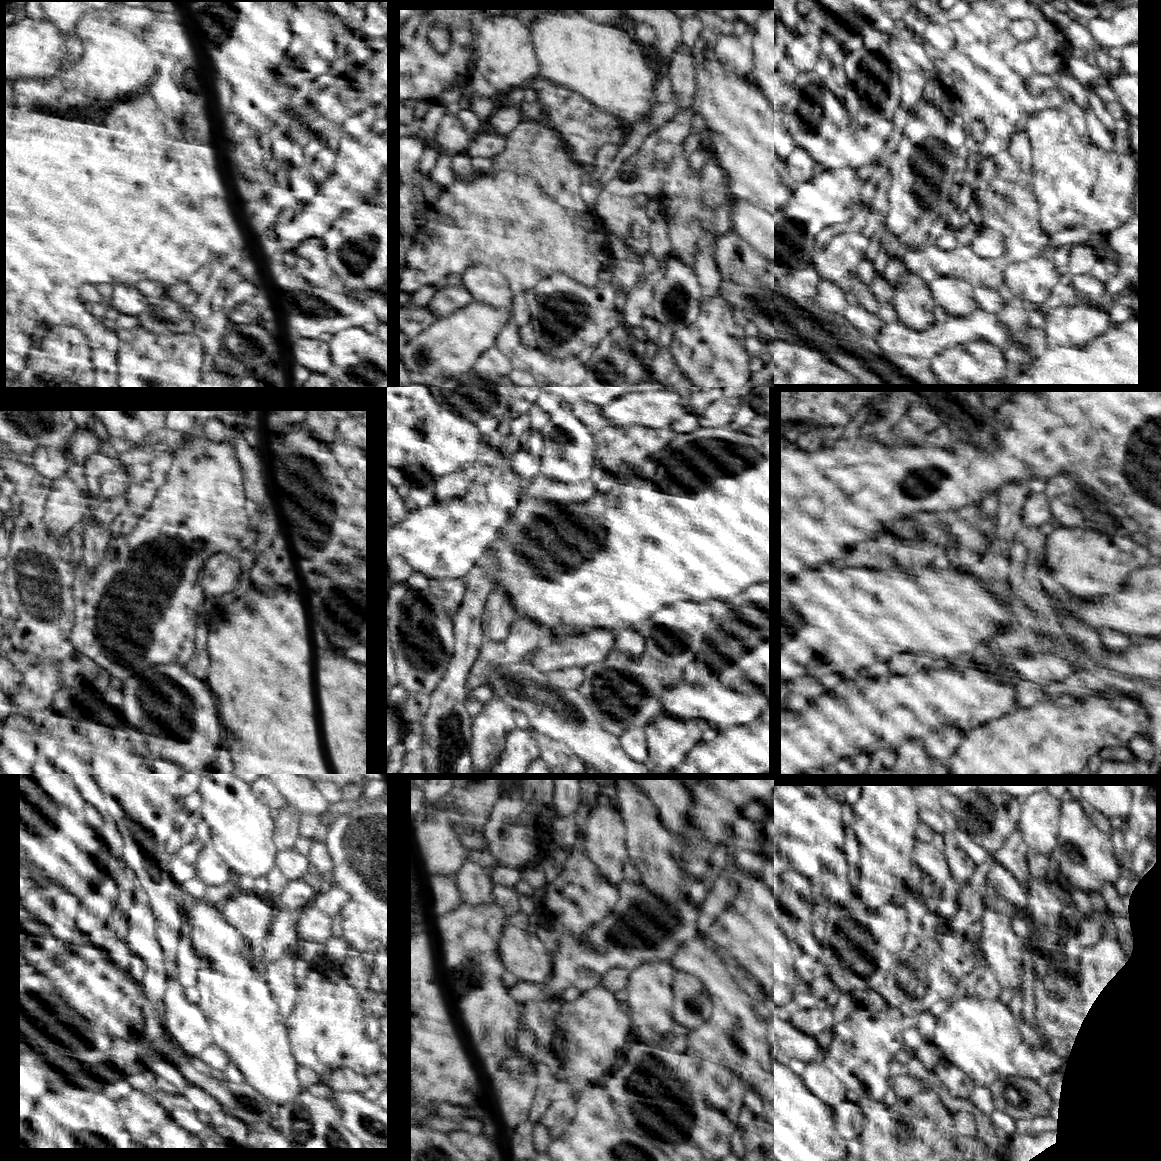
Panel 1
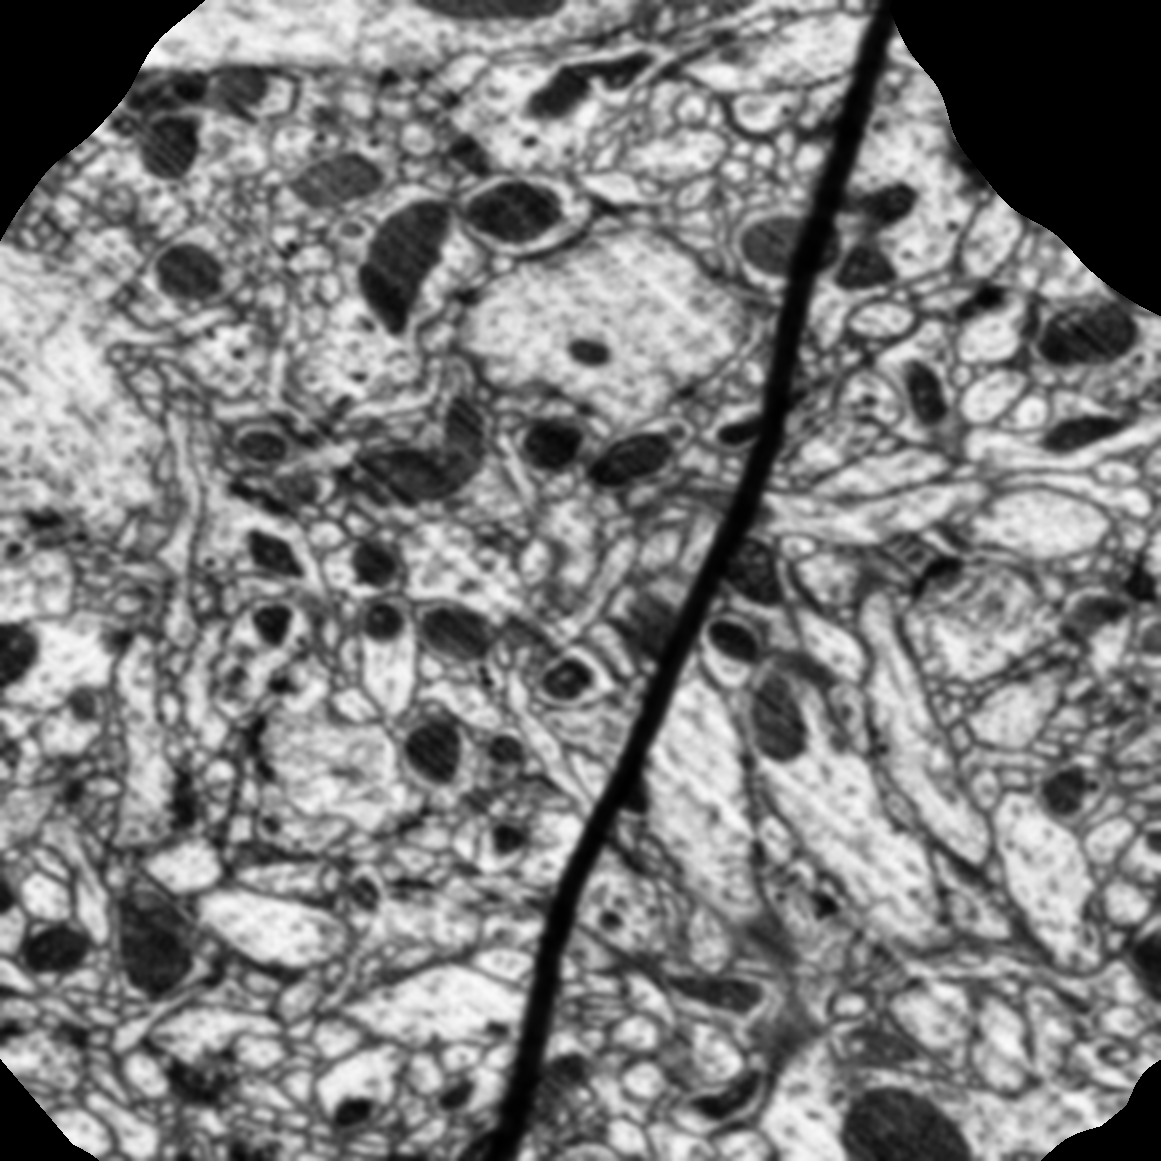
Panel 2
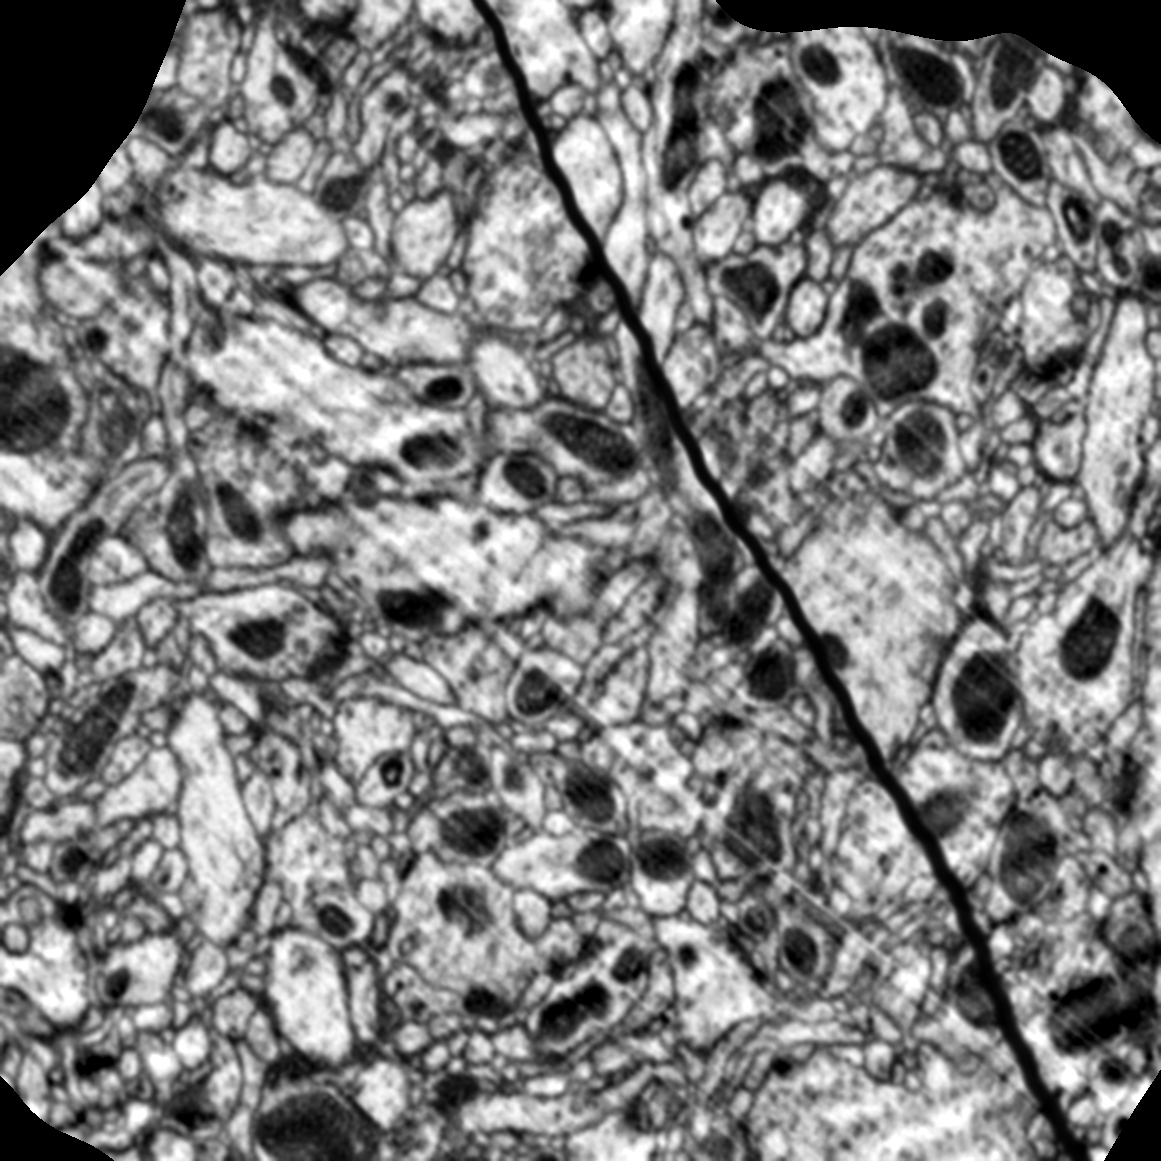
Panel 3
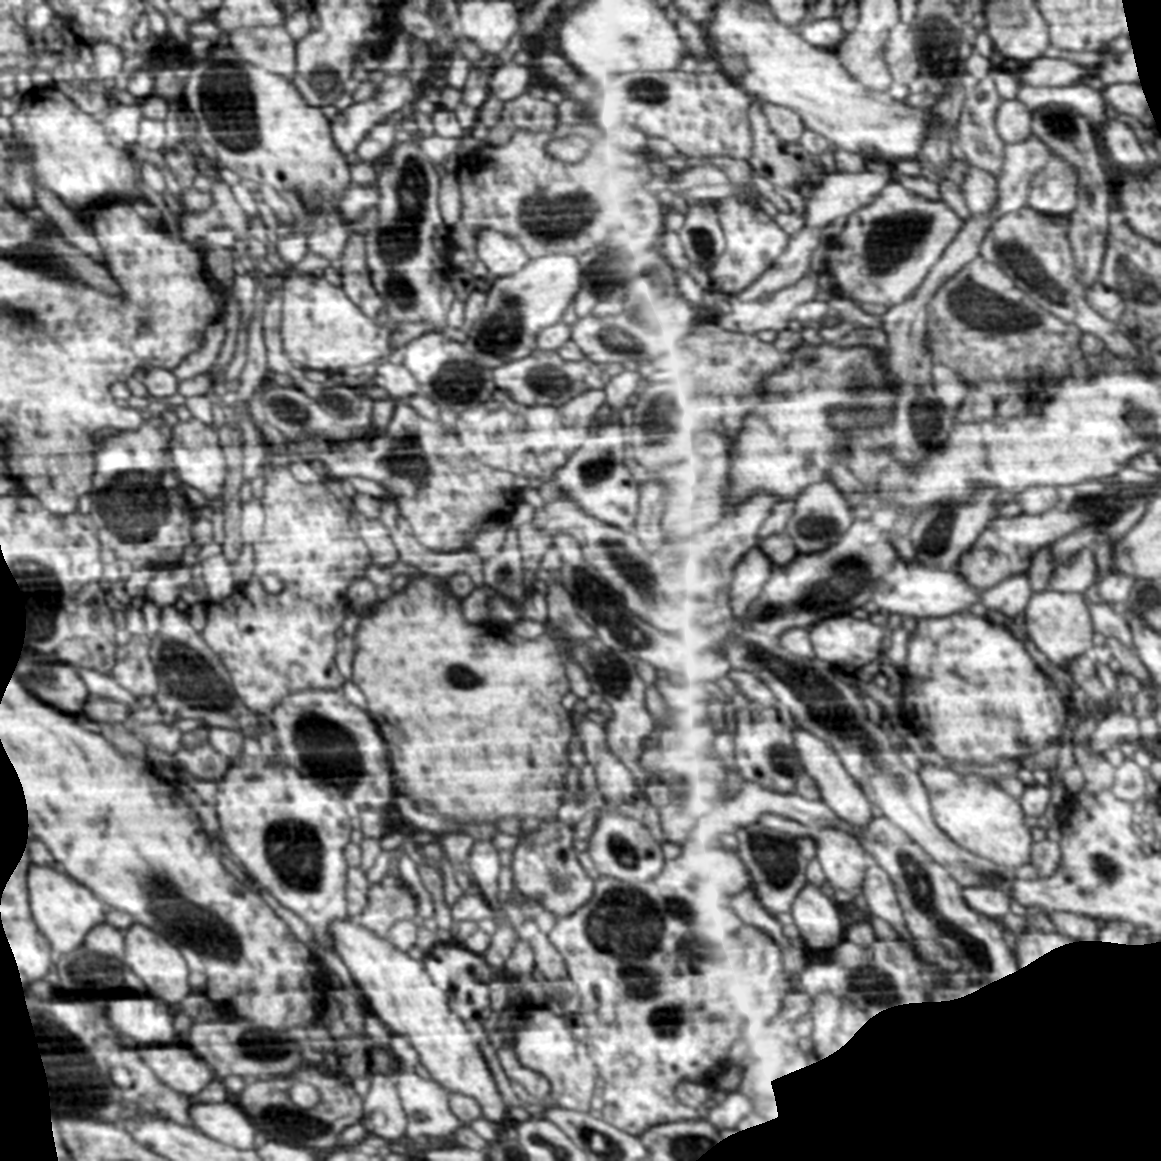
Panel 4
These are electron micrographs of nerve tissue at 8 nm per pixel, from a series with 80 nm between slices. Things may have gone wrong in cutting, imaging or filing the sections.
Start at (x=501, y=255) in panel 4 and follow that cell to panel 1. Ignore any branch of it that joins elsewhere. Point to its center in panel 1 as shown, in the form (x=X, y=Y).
(x=485, y=284)

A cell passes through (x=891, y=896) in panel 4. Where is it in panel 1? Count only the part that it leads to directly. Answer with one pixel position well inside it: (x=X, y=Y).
(x=692, y=1005)

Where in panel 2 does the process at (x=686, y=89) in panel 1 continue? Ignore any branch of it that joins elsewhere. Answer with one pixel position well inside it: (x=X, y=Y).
(x=297, y=1000)

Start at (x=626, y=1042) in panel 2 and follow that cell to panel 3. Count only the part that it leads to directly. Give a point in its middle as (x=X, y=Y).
(x=157, y=619)

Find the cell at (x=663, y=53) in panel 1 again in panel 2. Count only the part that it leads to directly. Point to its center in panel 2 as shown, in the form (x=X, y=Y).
(x=229, y=991)

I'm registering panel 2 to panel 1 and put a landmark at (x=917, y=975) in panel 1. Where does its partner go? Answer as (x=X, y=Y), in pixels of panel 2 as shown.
(x=1160, y=643)

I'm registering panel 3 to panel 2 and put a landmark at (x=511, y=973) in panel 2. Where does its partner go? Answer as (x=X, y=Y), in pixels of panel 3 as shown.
(x=252, y=801)

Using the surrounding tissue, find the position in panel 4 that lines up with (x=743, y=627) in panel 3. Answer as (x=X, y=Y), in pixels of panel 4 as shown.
(x=560, y=600)

